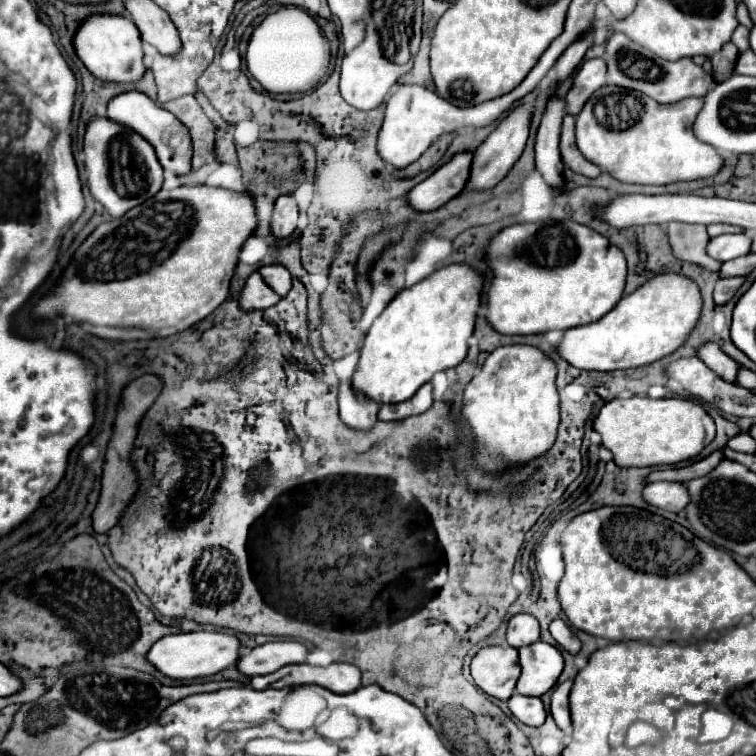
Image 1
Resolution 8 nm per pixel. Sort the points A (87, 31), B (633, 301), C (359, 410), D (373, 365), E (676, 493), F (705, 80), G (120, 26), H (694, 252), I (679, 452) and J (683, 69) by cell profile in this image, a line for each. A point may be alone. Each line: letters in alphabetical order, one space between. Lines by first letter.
A G
B
C
D
E
F J
H
I

